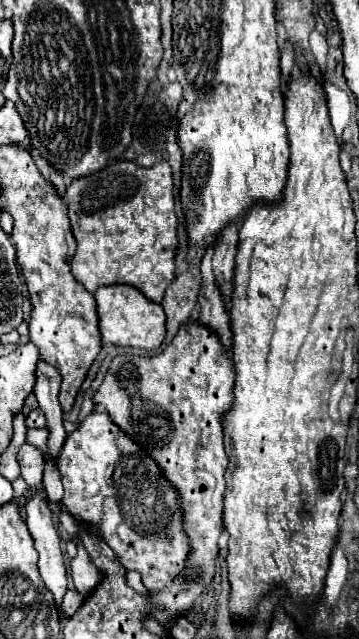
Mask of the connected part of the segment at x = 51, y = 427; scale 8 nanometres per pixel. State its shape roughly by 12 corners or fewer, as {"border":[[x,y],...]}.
{"border":[[38,362],[34,396],[46,416],[48,456],[58,458],[66,440],[58,402],[60,376]]}

